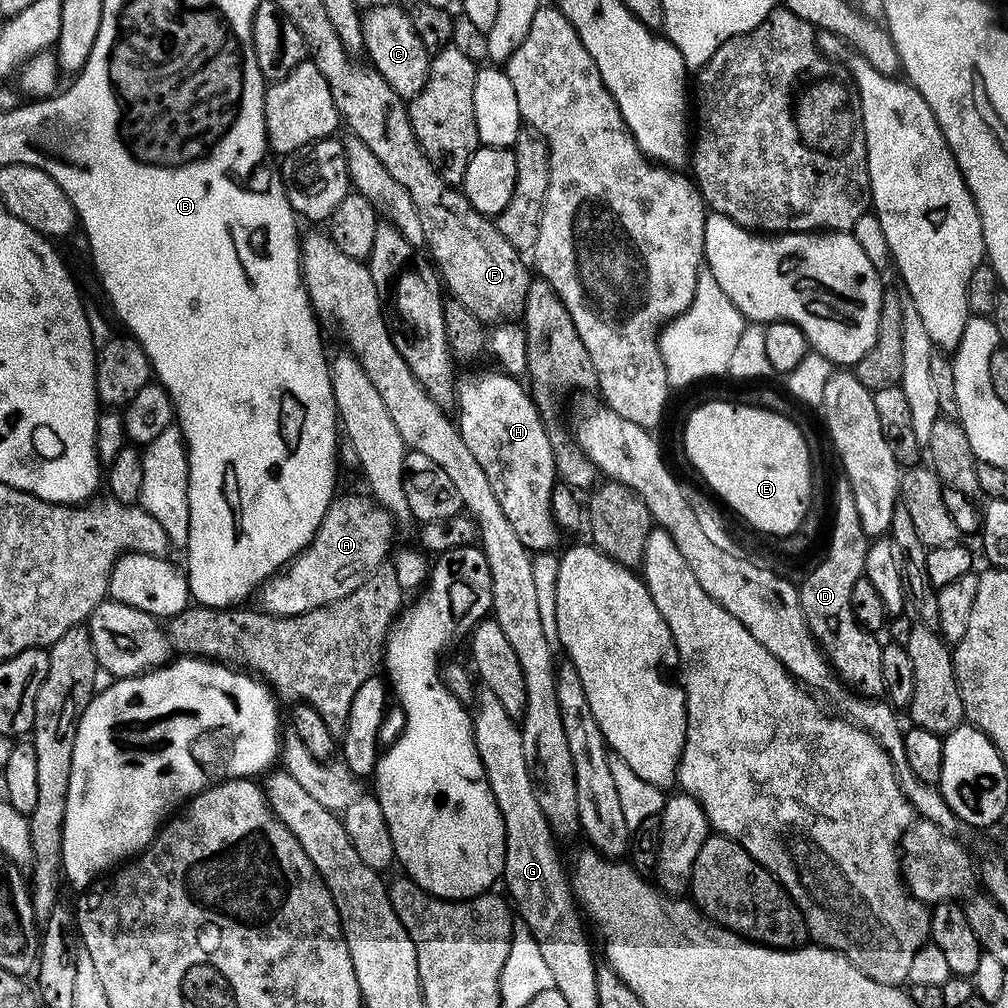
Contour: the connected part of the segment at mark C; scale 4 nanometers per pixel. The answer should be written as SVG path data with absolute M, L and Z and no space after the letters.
M390 4L388 6L373 5L361 19L363 32L364 52L367 53L371 67L376 69L386 82L390 83L395 93L405 102L410 102L425 85L428 76L430 50L417 36L416 28L409 19L407 11Z

